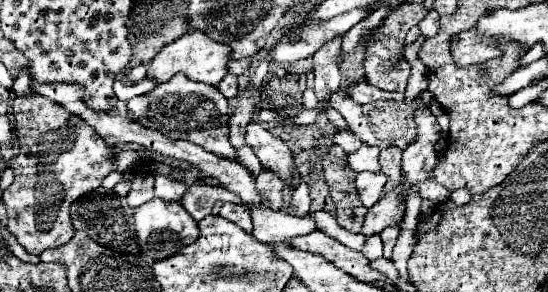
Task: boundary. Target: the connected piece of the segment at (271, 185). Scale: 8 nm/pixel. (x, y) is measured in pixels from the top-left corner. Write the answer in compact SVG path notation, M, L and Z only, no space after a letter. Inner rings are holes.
M260 171L256 175L256 189L264 197L266 207L278 211L282 207L282 181L272 171Z

